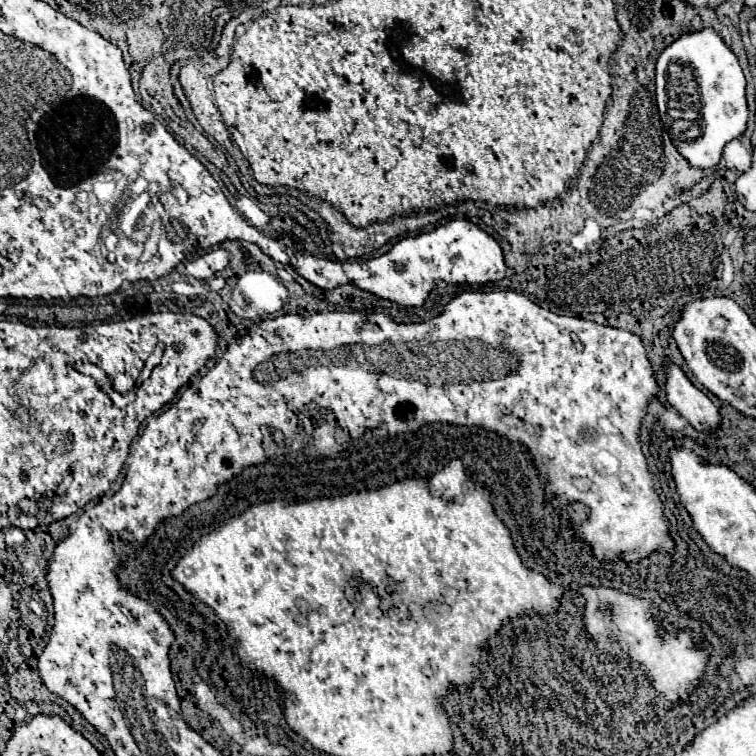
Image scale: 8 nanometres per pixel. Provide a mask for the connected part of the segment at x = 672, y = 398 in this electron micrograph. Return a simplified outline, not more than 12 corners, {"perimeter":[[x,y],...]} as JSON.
{"perimeter":[[667,362],[669,404],[695,428],[717,430],[713,402],[685,372]]}

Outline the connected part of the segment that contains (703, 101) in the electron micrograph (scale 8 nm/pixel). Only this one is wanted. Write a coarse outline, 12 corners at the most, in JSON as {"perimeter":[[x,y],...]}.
{"perimeter":[[711,26],[657,60],[659,116],[691,166],[745,132],[745,76]]}

